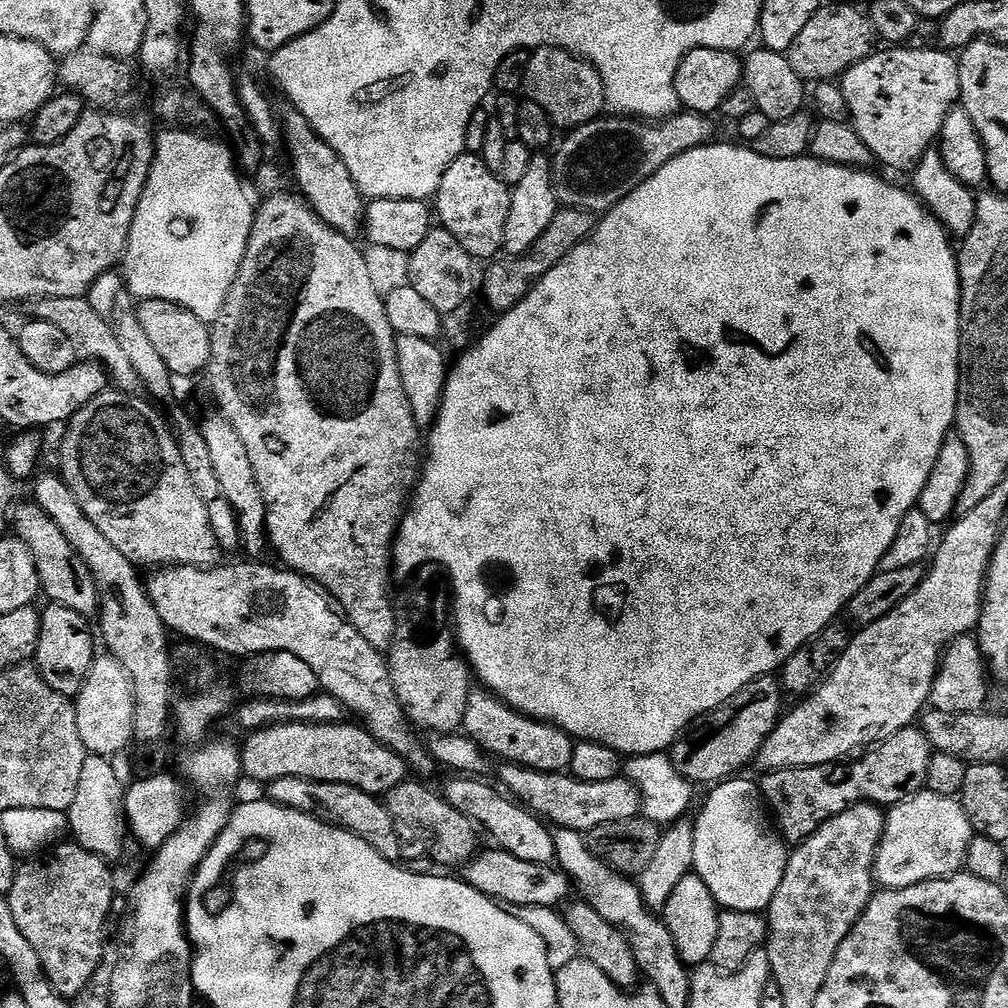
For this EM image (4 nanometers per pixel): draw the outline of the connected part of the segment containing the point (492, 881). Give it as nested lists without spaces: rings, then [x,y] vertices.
[[[492,846],[489,852],[477,851],[476,855],[463,865],[462,879],[465,884],[478,890],[483,896],[489,896],[492,900],[503,902],[513,909],[559,909],[569,899],[567,896],[570,881],[563,872],[546,864],[522,862],[522,858],[514,858],[514,854],[510,854],[505,848],[499,846]]]

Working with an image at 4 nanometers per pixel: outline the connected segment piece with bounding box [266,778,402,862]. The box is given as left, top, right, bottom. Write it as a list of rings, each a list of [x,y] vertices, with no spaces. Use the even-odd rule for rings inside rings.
[[[278,778],[267,785],[266,796],[272,803],[280,804],[283,808],[307,812],[308,815],[326,824],[353,832],[355,836],[362,838],[362,842],[378,850],[382,858],[393,862],[401,859],[399,856],[402,856],[402,836],[396,831],[388,807],[377,797],[366,794],[354,786],[342,786],[338,782],[318,782],[306,778]]]

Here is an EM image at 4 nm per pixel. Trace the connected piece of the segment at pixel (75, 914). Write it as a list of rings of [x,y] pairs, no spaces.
[[[61,842],[47,854],[21,863],[16,869],[14,886],[6,893],[10,911],[18,921],[22,934],[29,940],[30,946],[34,946],[50,986],[54,986],[60,996],[71,998],[82,994],[86,982],[94,978],[94,970],[98,970],[104,957],[104,923],[112,912],[112,899],[116,896],[112,889],[112,872],[108,868],[111,868],[109,861],[80,844]]]

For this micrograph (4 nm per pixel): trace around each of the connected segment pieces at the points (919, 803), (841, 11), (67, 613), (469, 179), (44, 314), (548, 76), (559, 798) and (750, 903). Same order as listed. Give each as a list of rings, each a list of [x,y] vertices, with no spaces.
[[[925,790],[906,798],[900,804],[891,805],[884,818],[884,833],[876,851],[876,861],[872,867],[875,883],[881,889],[905,888],[921,884],[927,880],[938,880],[942,876],[955,876],[964,868],[966,850],[970,846],[974,833],[970,818],[966,818],[966,810],[959,799],[943,796]]]
[[[825,3],[814,14],[814,18],[806,22],[806,27],[798,34],[798,38],[794,38],[794,46],[790,46],[786,55],[790,66],[801,80],[832,82],[872,55],[877,44],[878,37],[872,25],[872,17],[865,9],[863,12],[852,4]]]
[[[49,603],[44,608],[41,618],[41,638],[38,642],[34,663],[50,687],[58,694],[74,698],[82,690],[92,664],[98,655],[98,640],[89,617],[74,614],[74,610],[66,610],[66,606]]]
[[[465,154],[459,156],[448,167],[446,174],[442,174],[442,186],[438,186],[434,197],[434,216],[439,227],[446,229],[450,234],[454,234],[454,238],[458,238],[458,242],[462,242],[462,250],[466,250],[466,254],[470,254],[473,260],[488,262],[504,252],[506,218],[510,215],[511,201],[512,188],[505,184],[497,173],[488,169],[484,159],[478,154]]]
[[[42,296],[31,305],[32,316],[42,322],[50,322],[50,326],[58,326],[66,338],[70,338],[70,346],[74,346],[77,357],[84,362],[95,362],[101,364],[107,371],[111,383],[121,392],[135,393],[140,379],[130,366],[130,358],[126,358],[126,353],[122,351],[122,345],[118,343],[118,338],[114,338],[114,330],[98,318],[94,306],[90,306],[87,298],[77,298],[74,300],[63,300],[53,296]]]
[[[537,48],[532,52],[530,66],[526,66],[526,82],[523,91],[527,99],[538,102],[546,114],[550,114],[557,129],[571,130],[599,120],[605,111],[604,83],[596,67],[581,60],[565,48]]]
[[[501,763],[499,767],[499,783],[506,789],[507,795],[556,828],[587,834],[598,826],[610,826],[610,822],[635,820],[641,815],[639,791],[628,779],[582,782],[571,774],[538,772],[517,764]]]
[[[733,778],[725,780],[713,787],[712,792],[704,800],[704,805],[700,808],[700,813],[694,816],[696,829],[694,830],[694,862],[692,863],[695,875],[702,878],[702,882],[706,882],[706,886],[710,886],[710,894],[714,894],[717,905],[721,909],[730,912],[758,912],[767,913],[770,902],[774,898],[774,894],[778,894],[778,886],[782,886],[782,874],[786,874],[786,866],[788,865],[788,857],[790,855],[789,845],[783,836],[774,827],[773,821],[770,819],[769,813],[766,811],[764,797],[760,795],[760,786],[755,779],[740,780],[744,778]]]

